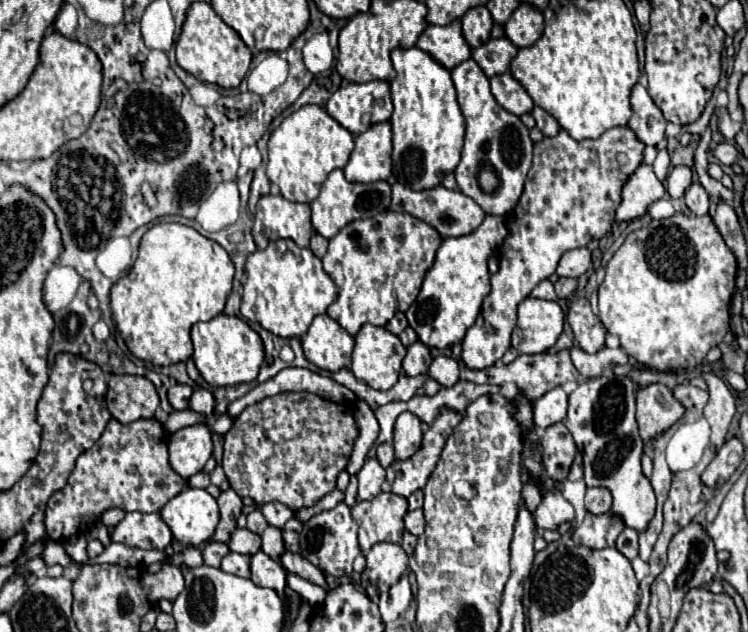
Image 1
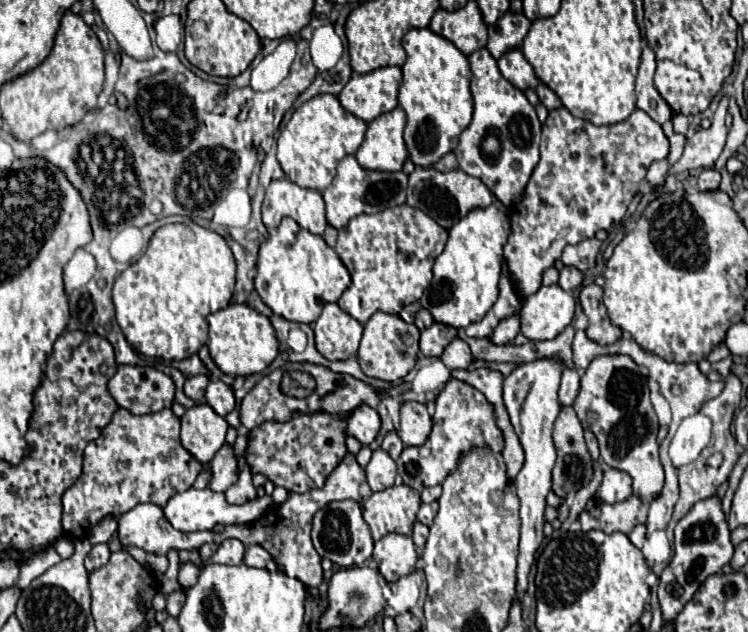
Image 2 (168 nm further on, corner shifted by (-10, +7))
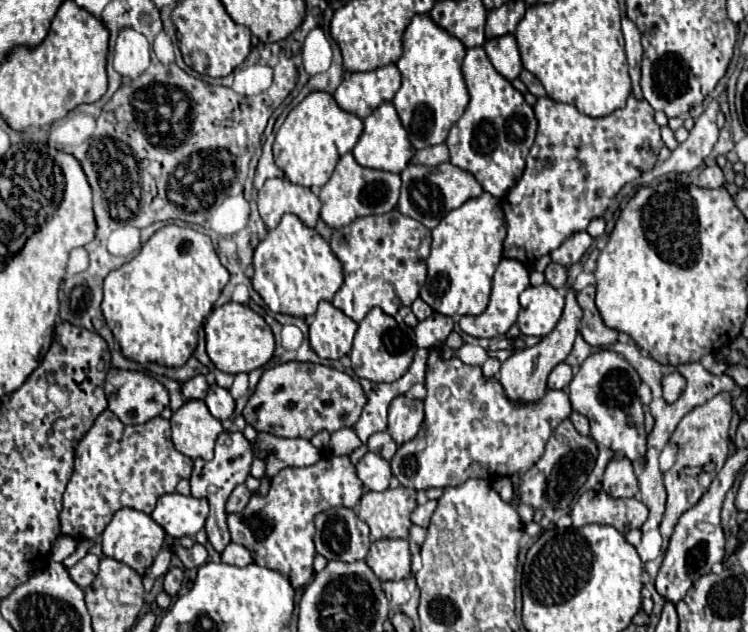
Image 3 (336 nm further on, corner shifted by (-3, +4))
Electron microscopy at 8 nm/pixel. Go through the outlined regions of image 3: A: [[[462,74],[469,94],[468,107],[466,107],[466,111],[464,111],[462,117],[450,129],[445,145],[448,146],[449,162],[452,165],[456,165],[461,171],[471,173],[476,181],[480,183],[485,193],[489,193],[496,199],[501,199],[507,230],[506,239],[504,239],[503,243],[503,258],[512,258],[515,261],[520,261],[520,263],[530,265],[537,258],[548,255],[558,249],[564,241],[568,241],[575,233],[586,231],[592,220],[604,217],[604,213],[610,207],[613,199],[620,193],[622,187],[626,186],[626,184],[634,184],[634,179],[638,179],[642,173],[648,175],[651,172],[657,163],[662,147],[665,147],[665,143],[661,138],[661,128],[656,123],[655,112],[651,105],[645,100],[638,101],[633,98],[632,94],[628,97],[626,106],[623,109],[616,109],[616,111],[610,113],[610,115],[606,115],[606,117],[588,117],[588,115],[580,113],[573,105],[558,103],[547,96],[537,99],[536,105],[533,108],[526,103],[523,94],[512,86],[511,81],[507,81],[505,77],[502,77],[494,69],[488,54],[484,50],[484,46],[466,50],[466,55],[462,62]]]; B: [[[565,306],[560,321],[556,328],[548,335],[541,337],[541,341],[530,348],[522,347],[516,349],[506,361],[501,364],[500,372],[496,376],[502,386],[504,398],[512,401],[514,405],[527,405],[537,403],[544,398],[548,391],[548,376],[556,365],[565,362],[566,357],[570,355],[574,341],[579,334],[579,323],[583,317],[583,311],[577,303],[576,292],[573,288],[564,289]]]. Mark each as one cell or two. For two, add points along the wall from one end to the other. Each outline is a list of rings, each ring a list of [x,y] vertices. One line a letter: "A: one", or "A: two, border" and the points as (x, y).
A: two, border (533, 108), (536, 131), (525, 158), (525, 167), (515, 184), (502, 200)
B: one

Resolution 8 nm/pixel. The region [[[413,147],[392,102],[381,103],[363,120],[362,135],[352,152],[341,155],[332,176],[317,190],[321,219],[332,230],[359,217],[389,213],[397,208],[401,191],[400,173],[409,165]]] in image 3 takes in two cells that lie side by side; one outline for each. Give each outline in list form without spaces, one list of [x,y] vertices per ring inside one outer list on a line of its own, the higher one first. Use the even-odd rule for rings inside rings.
[[[392,102],[381,103],[378,109],[364,118],[362,135],[352,148],[351,155],[362,167],[377,171],[400,174],[408,167],[413,155],[413,147],[409,143],[407,132],[401,126]]]
[[[351,152],[341,155],[332,176],[317,190],[321,219],[332,230],[344,227],[359,217],[389,213],[397,208],[401,191],[400,174],[362,167]]]

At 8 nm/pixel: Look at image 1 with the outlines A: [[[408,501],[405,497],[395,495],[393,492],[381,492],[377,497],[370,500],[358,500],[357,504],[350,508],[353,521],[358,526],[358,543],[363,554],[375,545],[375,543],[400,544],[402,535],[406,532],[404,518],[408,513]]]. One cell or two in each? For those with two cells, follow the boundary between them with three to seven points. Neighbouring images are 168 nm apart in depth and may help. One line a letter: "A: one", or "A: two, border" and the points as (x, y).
A: one

